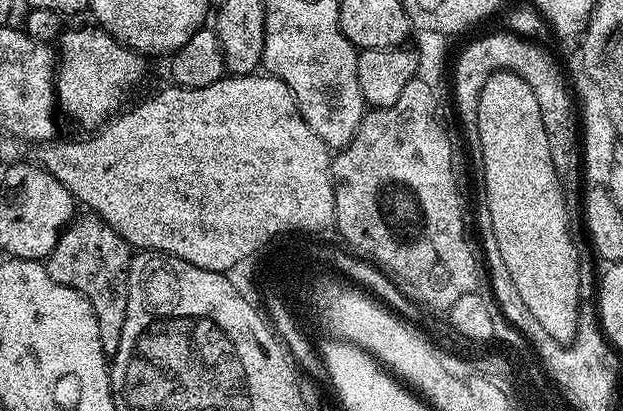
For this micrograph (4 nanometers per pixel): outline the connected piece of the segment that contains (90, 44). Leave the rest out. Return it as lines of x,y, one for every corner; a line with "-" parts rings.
92,24
85,25
82,29
66,28
59,38
61,53
56,54
56,102
62,114
66,113
75,124
85,131
96,131
106,121
122,112
125,100
129,92
145,77
146,58
136,53
134,49
127,48
119,43
107,30
94,27

